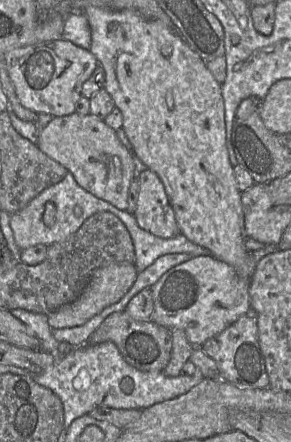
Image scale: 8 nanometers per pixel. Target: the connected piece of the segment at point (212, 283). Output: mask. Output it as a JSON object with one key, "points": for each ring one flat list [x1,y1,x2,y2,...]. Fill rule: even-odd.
{"points":[[196,256,168,270,152,287,152,321,170,330,182,329,194,347,221,333,251,309,250,281,240,278,234,268,213,256]]}

